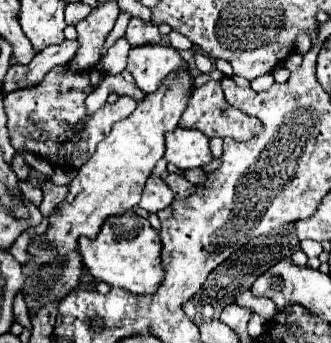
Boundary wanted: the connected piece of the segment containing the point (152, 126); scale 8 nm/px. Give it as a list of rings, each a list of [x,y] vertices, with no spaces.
[[[190,70],[172,72],[156,92],[144,94],[136,102],[136,110],[126,118],[114,124],[112,132],[98,144],[94,156],[78,170],[78,176],[70,182],[70,192],[60,204],[60,216],[50,218],[50,226],[44,232],[48,240],[48,248],[40,242],[30,244],[30,254],[34,254],[34,262],[24,266],[28,276],[24,284],[26,304],[28,308],[40,308],[52,300],[62,300],[68,292],[72,292],[80,282],[82,258],[78,254],[78,238],[88,236],[94,238],[102,226],[102,222],[112,214],[122,214],[126,208],[134,208],[140,202],[142,188],[152,174],[156,162],[164,156],[164,134],[166,130],[174,130],[186,104],[192,96],[194,74]]]

